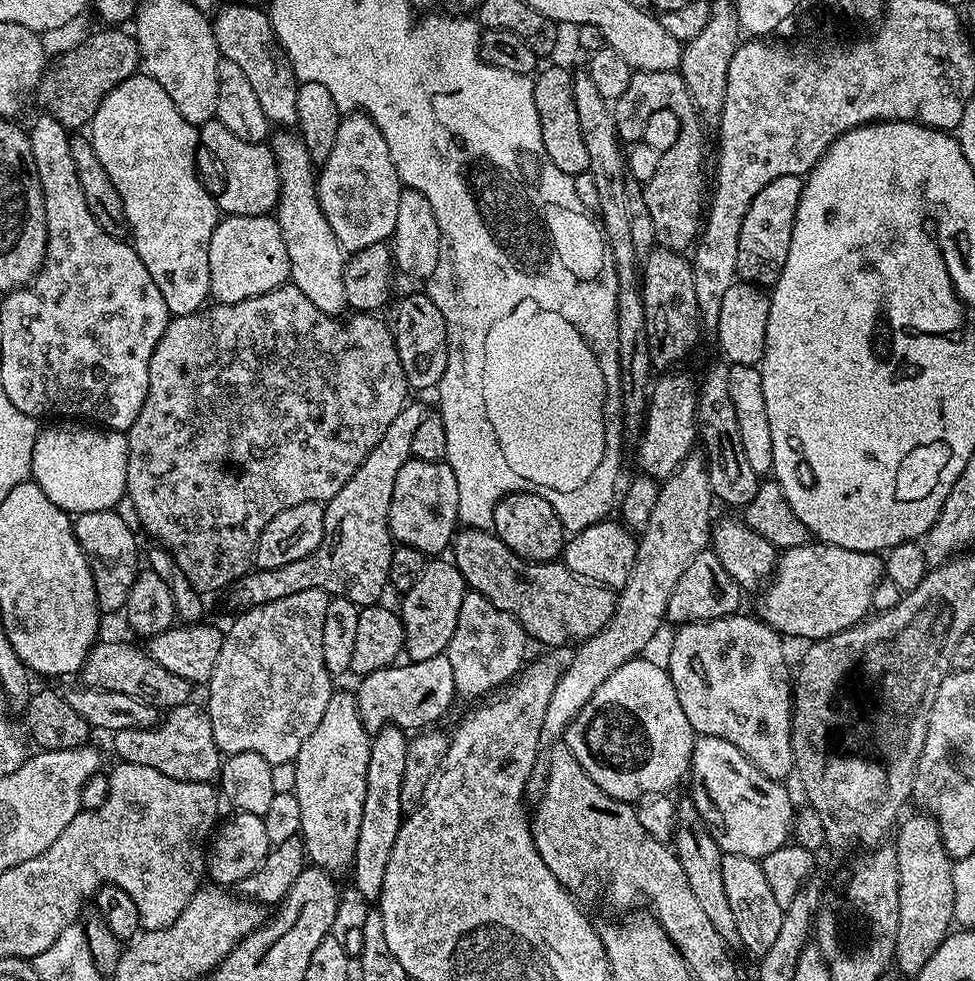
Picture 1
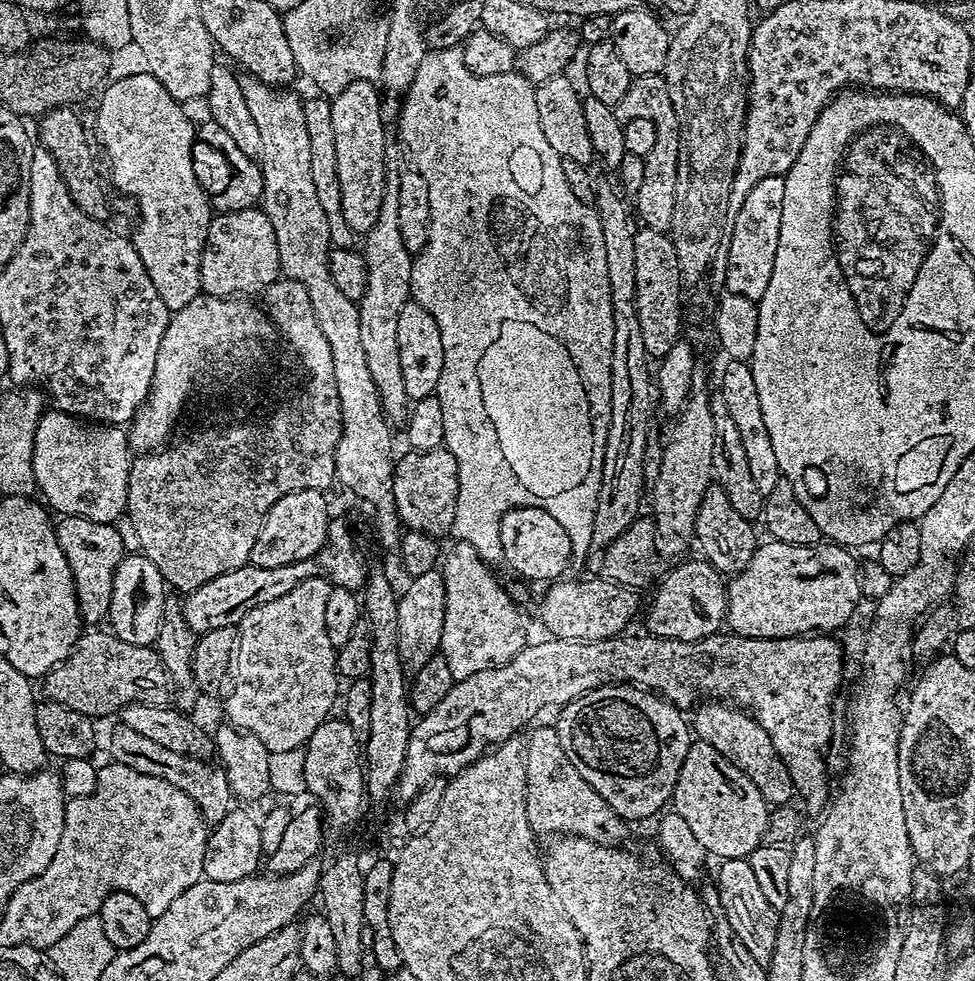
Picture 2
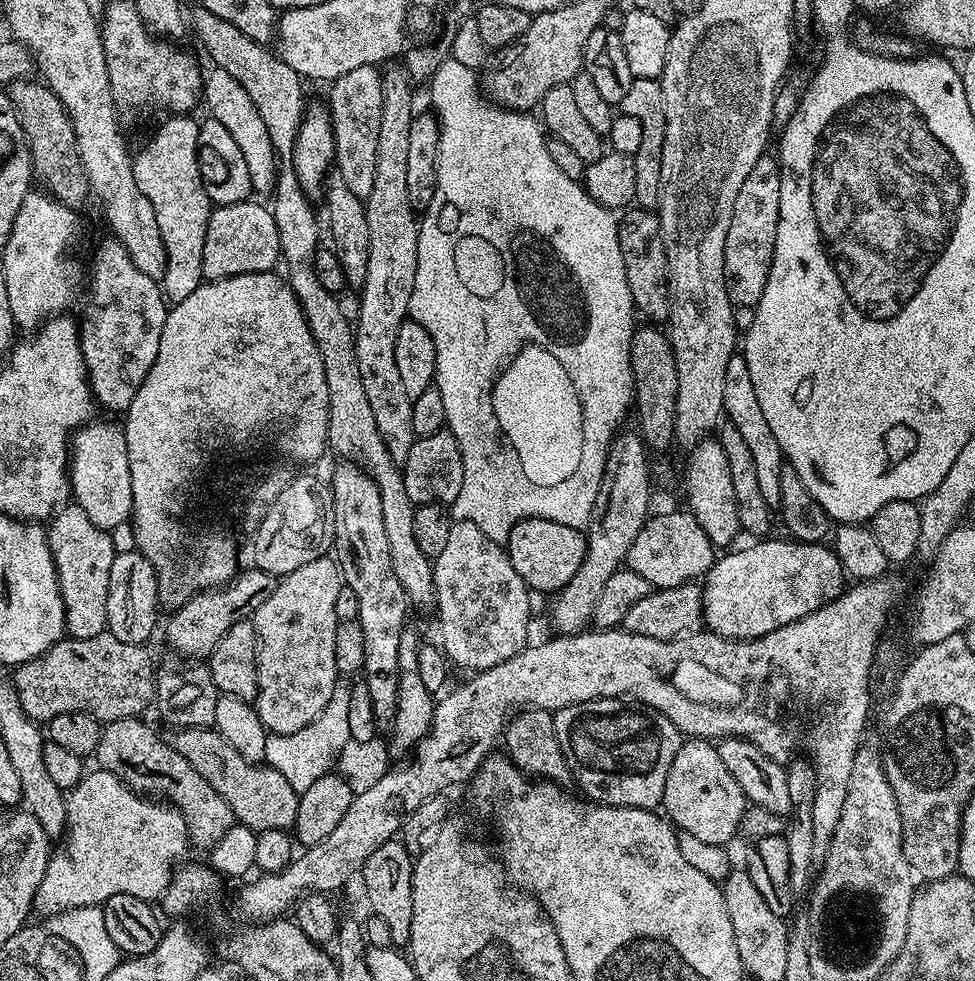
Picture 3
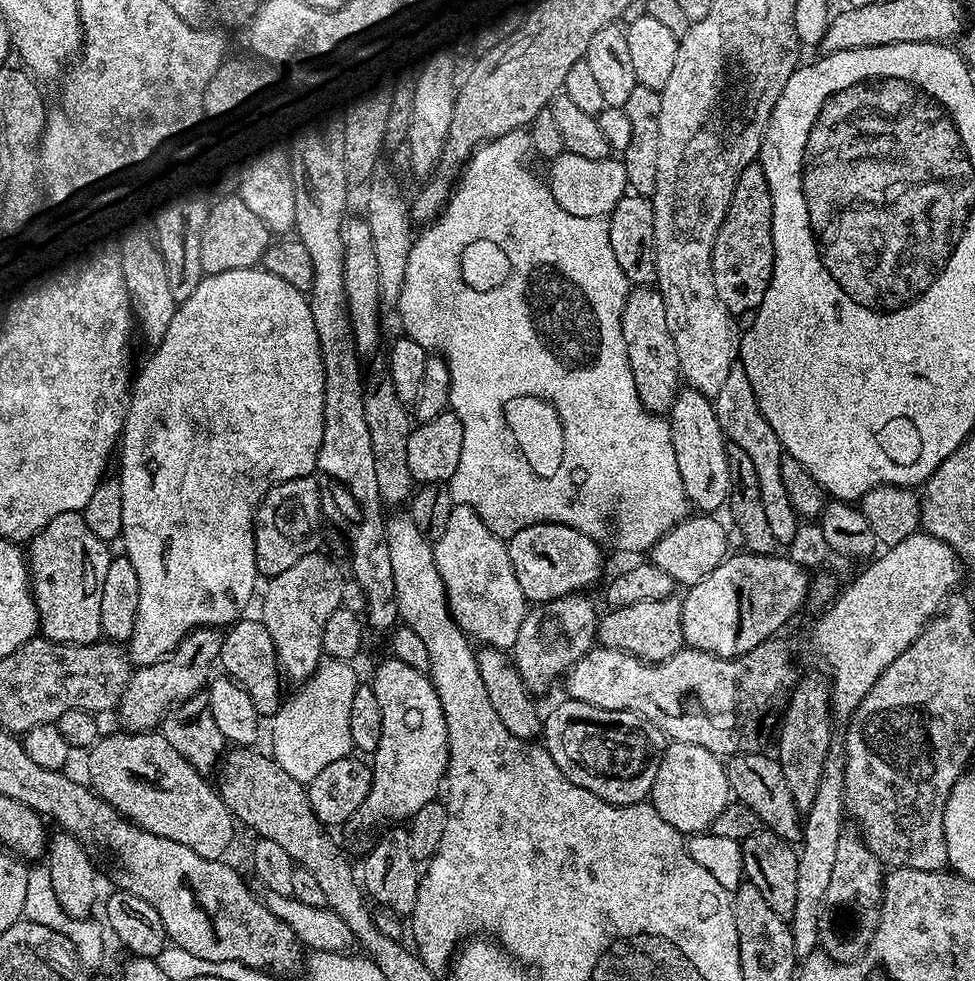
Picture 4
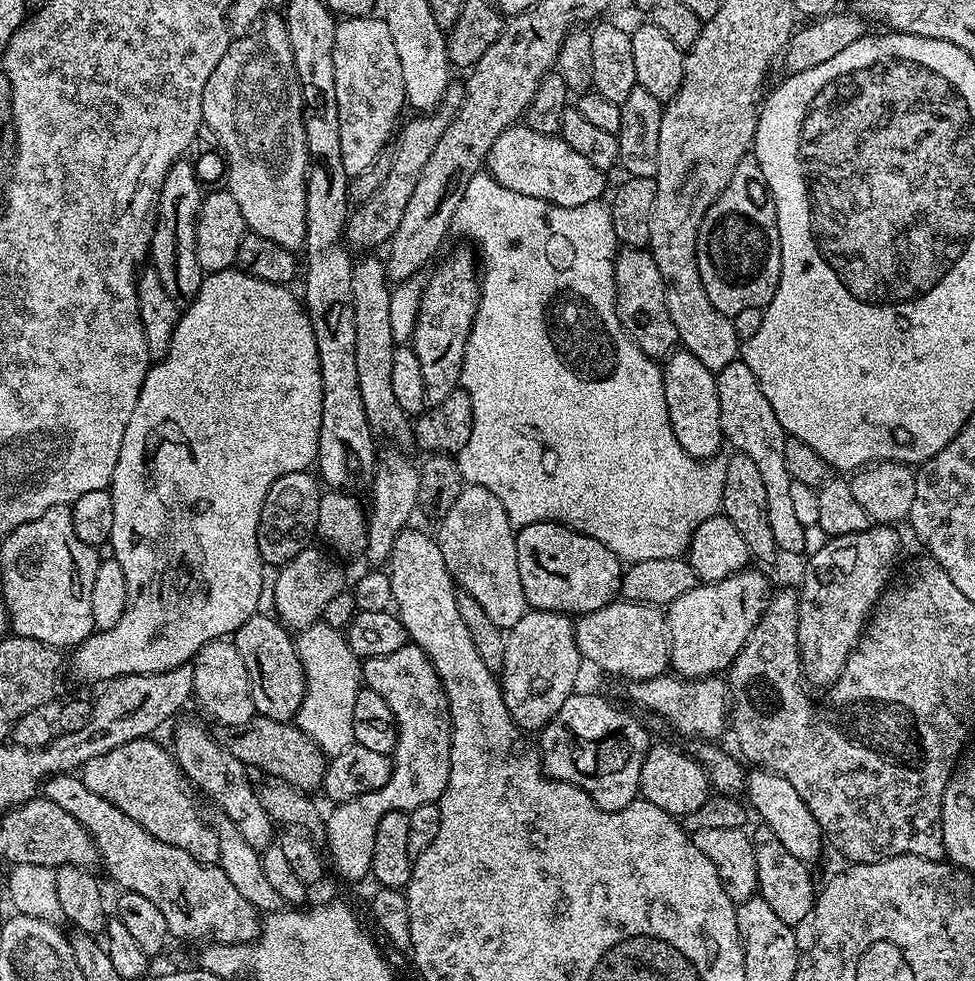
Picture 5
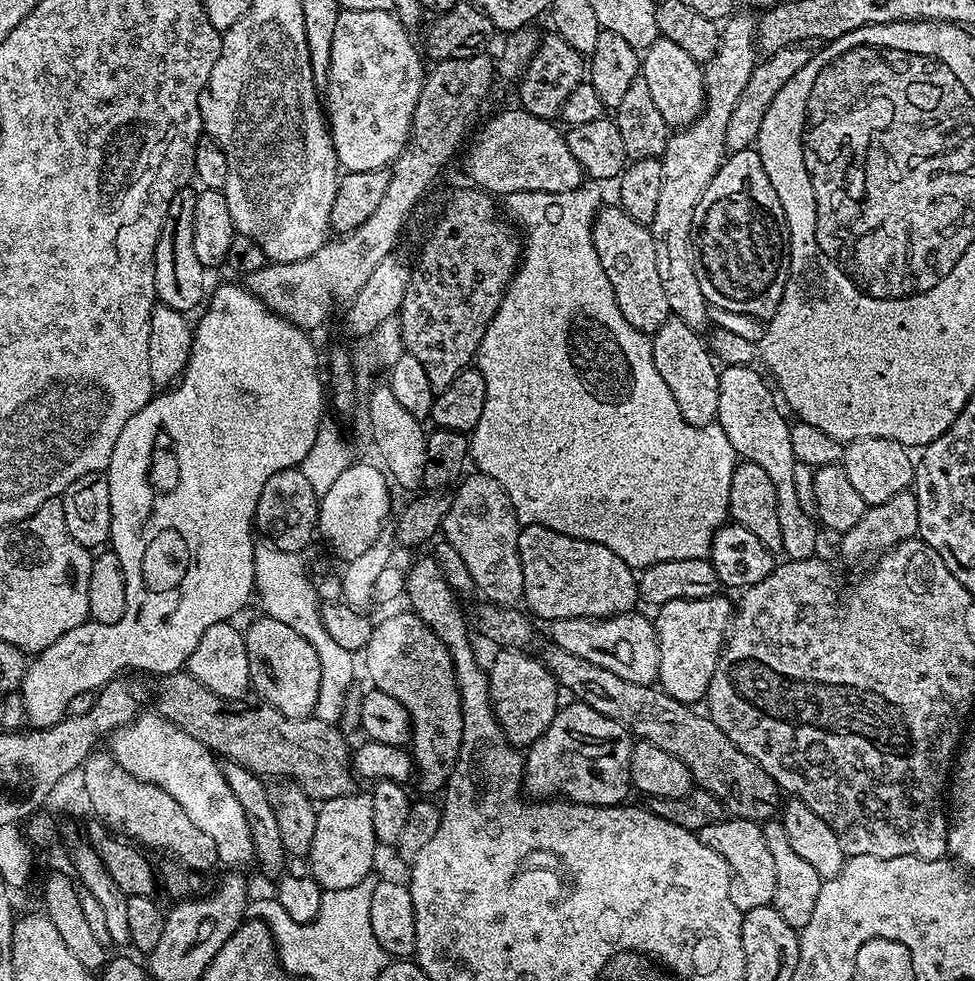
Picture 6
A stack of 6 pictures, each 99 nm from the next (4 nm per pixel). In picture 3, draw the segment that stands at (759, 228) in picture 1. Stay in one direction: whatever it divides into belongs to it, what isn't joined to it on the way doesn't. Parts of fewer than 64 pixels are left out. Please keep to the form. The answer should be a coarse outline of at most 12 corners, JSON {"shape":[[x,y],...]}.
{"shape":[[780,161],[754,162],[726,230],[736,308],[766,290],[778,234]]}

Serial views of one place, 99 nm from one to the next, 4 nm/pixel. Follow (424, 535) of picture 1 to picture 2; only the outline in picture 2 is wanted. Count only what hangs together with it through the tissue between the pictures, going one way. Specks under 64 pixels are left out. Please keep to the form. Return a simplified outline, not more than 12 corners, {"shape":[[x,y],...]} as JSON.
{"shape":[[446,447],[395,461],[405,529],[451,533],[458,462]]}

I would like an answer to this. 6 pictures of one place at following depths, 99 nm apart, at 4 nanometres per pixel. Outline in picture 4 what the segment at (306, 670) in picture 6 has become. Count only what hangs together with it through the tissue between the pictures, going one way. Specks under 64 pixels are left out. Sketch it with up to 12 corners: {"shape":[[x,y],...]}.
{"shape":[[264,621],[223,633],[219,667],[261,717],[281,708],[282,673]]}

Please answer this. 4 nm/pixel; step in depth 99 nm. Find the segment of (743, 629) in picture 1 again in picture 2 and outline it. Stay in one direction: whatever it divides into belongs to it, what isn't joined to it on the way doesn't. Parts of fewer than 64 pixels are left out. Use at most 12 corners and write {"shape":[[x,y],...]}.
{"shape":[[701,703],[690,728],[758,786],[789,803],[792,779],[751,712]]}

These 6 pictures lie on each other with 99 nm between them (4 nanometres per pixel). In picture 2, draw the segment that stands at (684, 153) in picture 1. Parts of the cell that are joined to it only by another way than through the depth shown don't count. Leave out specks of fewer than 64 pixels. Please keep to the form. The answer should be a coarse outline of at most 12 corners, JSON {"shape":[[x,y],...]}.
{"shape":[[663,75],[633,76],[620,121],[650,118],[635,211],[668,232],[674,218],[680,119]]}

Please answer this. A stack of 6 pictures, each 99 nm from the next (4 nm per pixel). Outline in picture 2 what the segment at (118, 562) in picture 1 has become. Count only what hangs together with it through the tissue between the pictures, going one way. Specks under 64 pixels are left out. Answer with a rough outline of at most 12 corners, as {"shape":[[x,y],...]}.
{"shape":[[55,521],[70,562],[80,618],[110,610],[114,570],[125,556],[115,523]]}

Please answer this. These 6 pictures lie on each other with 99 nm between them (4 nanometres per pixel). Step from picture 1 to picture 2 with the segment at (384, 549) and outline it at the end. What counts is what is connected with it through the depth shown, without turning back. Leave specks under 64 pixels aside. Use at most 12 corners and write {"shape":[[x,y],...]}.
{"shape":[[344,520],[286,566],[218,574],[183,597],[197,634],[239,625],[254,606],[315,576],[364,585],[364,560]]}

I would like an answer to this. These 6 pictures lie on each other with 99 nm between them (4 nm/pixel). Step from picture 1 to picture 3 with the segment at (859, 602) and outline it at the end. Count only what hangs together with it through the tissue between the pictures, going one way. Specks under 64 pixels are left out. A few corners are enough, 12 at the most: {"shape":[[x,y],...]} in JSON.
{"shape":[[761,539],[703,577],[728,640],[790,626],[844,591],[827,543]]}

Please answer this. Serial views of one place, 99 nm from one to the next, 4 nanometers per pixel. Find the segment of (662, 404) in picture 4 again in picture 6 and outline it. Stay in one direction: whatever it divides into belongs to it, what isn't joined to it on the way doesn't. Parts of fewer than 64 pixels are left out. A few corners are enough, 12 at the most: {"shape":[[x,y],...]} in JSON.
{"shape":[[618,206],[592,221],[594,250],[634,330],[670,319],[651,227]]}

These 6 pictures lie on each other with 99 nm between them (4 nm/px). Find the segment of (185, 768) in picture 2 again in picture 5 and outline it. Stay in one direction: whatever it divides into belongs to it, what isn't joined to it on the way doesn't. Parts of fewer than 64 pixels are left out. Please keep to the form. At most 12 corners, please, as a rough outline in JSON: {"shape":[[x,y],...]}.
{"shape":[[145,738],[82,769],[142,830],[219,864],[175,755]]}

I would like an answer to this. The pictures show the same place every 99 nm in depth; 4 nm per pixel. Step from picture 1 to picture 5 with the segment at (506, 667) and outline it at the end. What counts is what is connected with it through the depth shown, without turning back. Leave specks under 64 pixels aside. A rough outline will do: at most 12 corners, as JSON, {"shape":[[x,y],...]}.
{"shape":[[482,486],[434,532],[459,591],[510,629],[529,611],[517,529]]}

